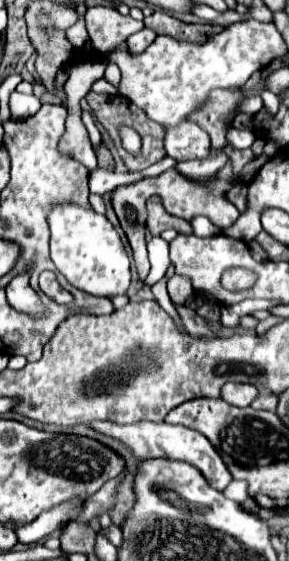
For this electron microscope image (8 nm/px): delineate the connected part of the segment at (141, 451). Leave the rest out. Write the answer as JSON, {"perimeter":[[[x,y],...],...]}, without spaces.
{"perimeter":[[[93,421],[91,427],[95,427],[101,433],[107,433],[115,439],[121,439],[125,445],[133,449],[133,453],[141,459],[181,459],[193,467],[197,467],[207,483],[219,491],[223,491],[233,477],[229,477],[227,465],[221,461],[219,453],[209,445],[207,437],[197,433],[195,429],[187,429],[183,425],[169,425],[169,423],[151,423],[151,421],[139,421],[133,425],[115,425],[109,421]]]}

